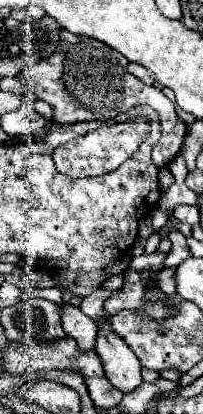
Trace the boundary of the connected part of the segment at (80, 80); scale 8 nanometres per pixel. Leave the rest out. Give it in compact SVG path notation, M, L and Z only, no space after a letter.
M60 30L60 42L58 42L58 52L52 54L50 58L38 60L30 66L24 68L24 72L20 72L20 80L44 102L48 102L54 108L54 120L58 124L74 124L74 122L88 122L88 120L110 120L110 116L118 116L128 112L130 108L138 106L138 104L146 104L150 108L154 108L160 114L160 128L162 128L162 136L158 140L158 144L154 144L152 148L152 160L158 168L166 166L178 152L180 146L184 142L186 136L186 124L182 118L178 118L178 114L174 112L174 104L154 86L146 86L144 82L140 82L138 78L134 78L128 72L128 60L124 60L124 56L120 56L120 52L100 44L100 40L92 40L92 38L82 38L76 36L68 30Z

